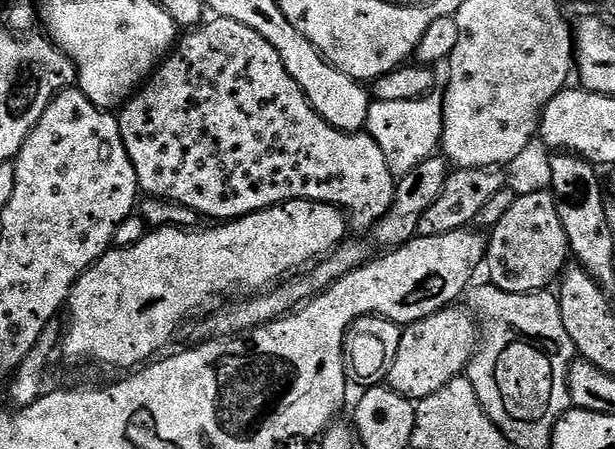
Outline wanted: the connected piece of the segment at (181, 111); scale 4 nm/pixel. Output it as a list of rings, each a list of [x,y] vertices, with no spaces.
[[[210,18],[201,26],[187,31],[175,43],[171,53],[162,61],[160,67],[147,79],[144,86],[126,101],[118,116],[120,134],[124,138],[124,146],[128,150],[128,158],[132,158],[132,166],[136,170],[138,187],[147,197],[155,200],[169,200],[171,204],[179,204],[181,208],[191,208],[199,217],[211,216],[214,222],[239,220],[253,212],[265,208],[274,208],[278,204],[287,204],[290,200],[315,200],[321,204],[331,204],[348,214],[351,225],[358,228],[373,229],[388,214],[394,204],[396,177],[388,166],[388,158],[384,158],[384,150],[376,146],[376,142],[365,131],[341,132],[336,130],[308,102],[304,90],[296,86],[292,74],[284,66],[280,54],[256,30],[248,30],[248,26],[240,26],[240,22],[232,22],[221,18]]]

